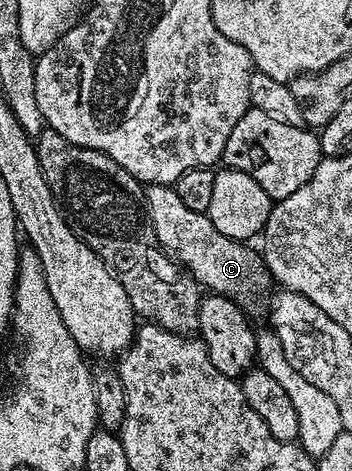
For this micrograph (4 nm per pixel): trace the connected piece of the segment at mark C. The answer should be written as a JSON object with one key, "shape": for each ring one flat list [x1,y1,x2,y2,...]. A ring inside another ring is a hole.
{"shape":[[146,186,144,190,146,213,156,232,156,240,163,250,181,264,199,287,207,291,231,298,243,308,251,308,258,302,258,297,272,286,272,279,262,255,257,249,249,250,246,242,237,242,235,238,216,232,210,215,192,212,176,196,173,186]]}

